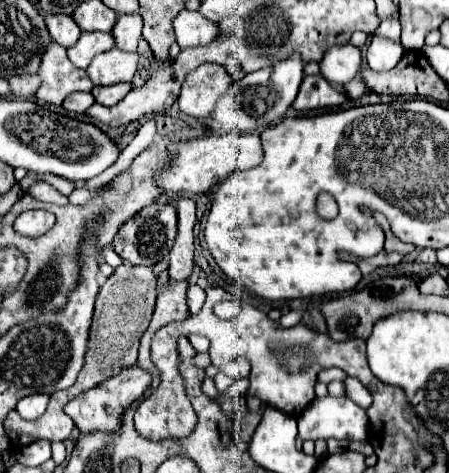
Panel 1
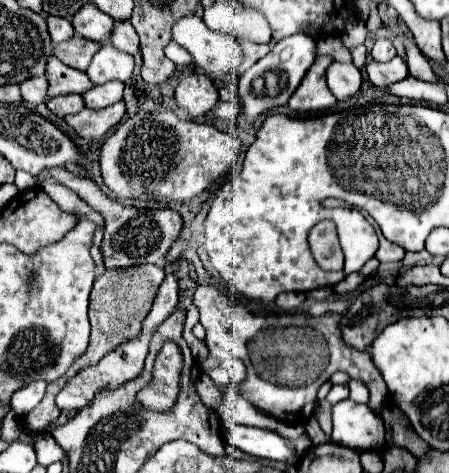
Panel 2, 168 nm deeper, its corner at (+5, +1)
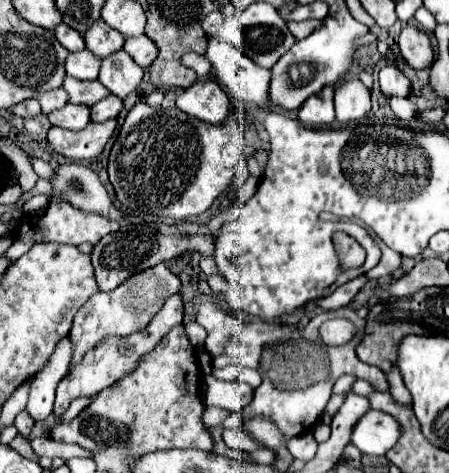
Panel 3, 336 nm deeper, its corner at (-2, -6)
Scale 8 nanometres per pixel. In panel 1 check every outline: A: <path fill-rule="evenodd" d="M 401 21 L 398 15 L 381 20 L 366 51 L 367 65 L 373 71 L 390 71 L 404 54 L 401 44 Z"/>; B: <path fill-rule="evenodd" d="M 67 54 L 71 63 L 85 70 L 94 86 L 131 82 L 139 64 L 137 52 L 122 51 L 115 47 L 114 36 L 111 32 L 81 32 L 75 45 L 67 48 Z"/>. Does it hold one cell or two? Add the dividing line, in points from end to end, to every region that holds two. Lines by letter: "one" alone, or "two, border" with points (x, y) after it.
A: two, border (375, 34), (387, 36), (400, 42)
B: two, border (114, 45), (108, 50), (99, 52), (84, 69)

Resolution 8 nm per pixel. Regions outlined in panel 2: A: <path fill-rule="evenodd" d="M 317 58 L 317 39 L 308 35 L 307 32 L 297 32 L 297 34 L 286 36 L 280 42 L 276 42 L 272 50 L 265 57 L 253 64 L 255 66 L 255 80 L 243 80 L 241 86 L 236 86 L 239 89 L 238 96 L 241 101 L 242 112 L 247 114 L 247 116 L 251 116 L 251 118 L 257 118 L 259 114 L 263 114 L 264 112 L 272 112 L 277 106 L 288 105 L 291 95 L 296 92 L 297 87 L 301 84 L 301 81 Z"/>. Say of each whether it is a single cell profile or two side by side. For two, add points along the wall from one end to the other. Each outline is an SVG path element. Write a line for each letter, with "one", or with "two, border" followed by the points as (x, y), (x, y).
A: one

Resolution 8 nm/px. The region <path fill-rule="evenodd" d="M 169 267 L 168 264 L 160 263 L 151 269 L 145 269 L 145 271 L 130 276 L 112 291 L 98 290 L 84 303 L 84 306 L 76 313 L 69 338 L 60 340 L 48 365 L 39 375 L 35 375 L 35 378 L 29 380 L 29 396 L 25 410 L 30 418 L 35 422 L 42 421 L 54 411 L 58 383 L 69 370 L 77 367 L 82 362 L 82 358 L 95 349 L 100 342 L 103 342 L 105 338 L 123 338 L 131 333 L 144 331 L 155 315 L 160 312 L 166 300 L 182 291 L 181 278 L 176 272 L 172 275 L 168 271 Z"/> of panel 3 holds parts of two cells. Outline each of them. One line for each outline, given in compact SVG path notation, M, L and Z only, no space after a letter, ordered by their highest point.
M160 263L151 269L145 269L117 285L112 291L100 291L78 310L73 320L69 338L72 345L72 355L69 370L82 362L92 349L95 349L105 338L123 338L131 333L144 331L150 321L160 312L166 300L175 293L182 291L183 283L178 273L170 273L170 265Z
M70 338L61 339L48 365L39 375L29 380L29 396L25 410L35 422L46 419L54 411L56 389L69 372L71 355Z

